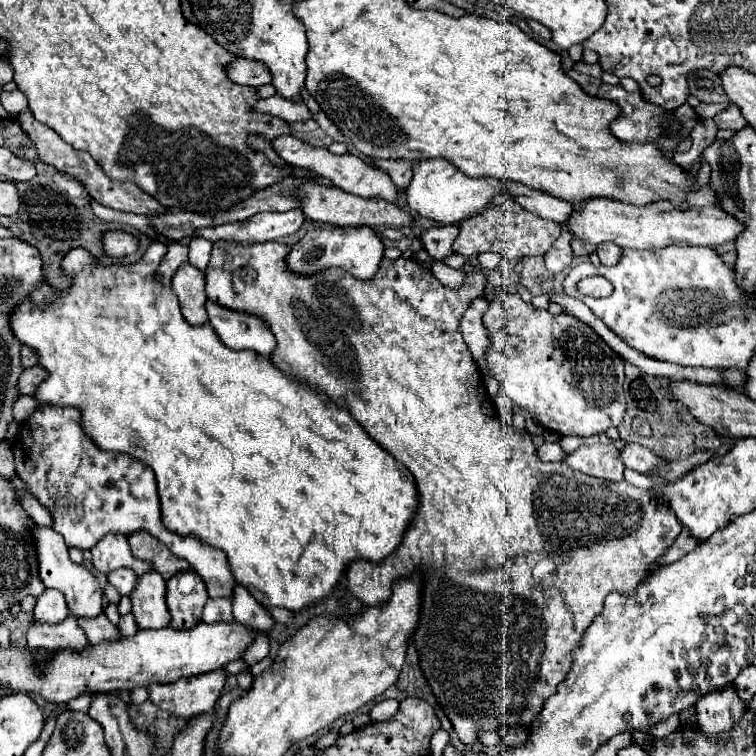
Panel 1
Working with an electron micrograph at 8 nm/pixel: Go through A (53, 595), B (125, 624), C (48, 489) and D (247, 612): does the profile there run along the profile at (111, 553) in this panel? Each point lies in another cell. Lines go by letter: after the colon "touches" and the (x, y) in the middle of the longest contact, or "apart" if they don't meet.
A: apart
B: apart
C: touches (107, 535)
D: apart

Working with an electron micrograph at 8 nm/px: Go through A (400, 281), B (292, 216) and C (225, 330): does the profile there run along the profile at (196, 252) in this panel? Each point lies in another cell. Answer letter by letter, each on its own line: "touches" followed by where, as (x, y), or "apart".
A: touches (209, 256)
B: touches (203, 237)
C: apart

